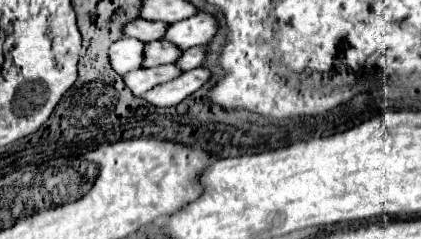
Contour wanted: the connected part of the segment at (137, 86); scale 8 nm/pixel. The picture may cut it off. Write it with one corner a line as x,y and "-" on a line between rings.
160,65
152,69
138,69
128,75
124,75
124,83
134,95
144,95
148,89
168,83
180,75
178,65

